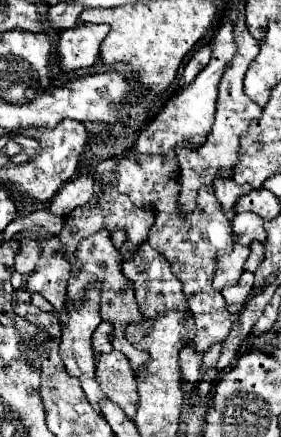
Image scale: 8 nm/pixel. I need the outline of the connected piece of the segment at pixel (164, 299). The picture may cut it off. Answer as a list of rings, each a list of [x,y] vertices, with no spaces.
[[[144,243],[144,247],[140,247],[140,251],[136,251],[134,257],[122,265],[122,271],[128,279],[132,279],[138,309],[146,319],[158,319],[166,311],[188,311],[190,309],[186,295],[182,291],[182,283],[170,271],[170,263],[166,261],[164,255],[154,251],[148,243]]]

